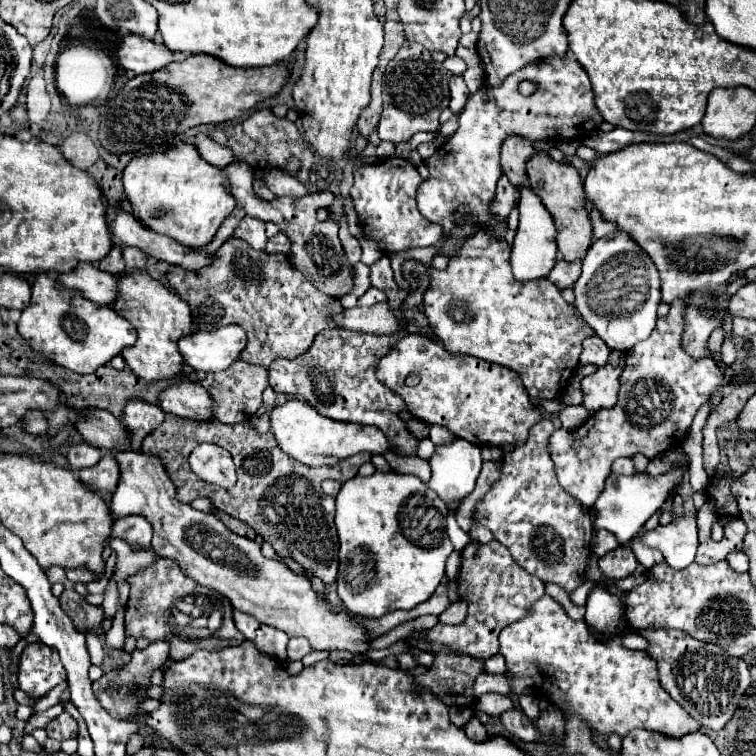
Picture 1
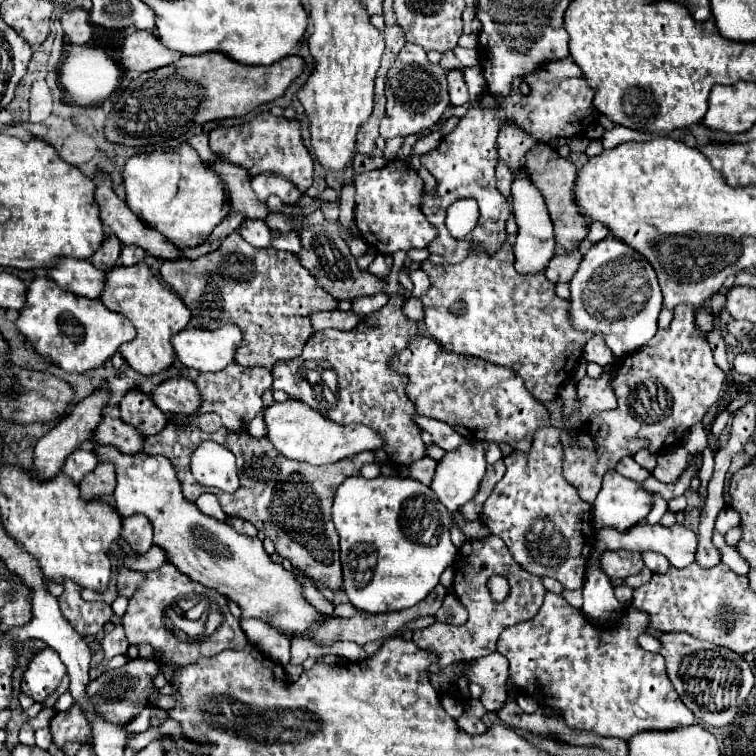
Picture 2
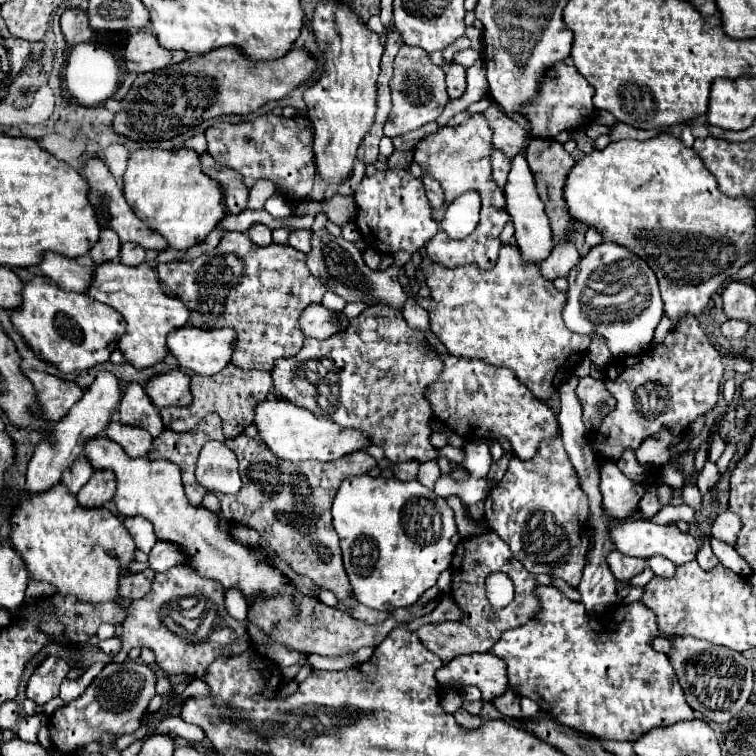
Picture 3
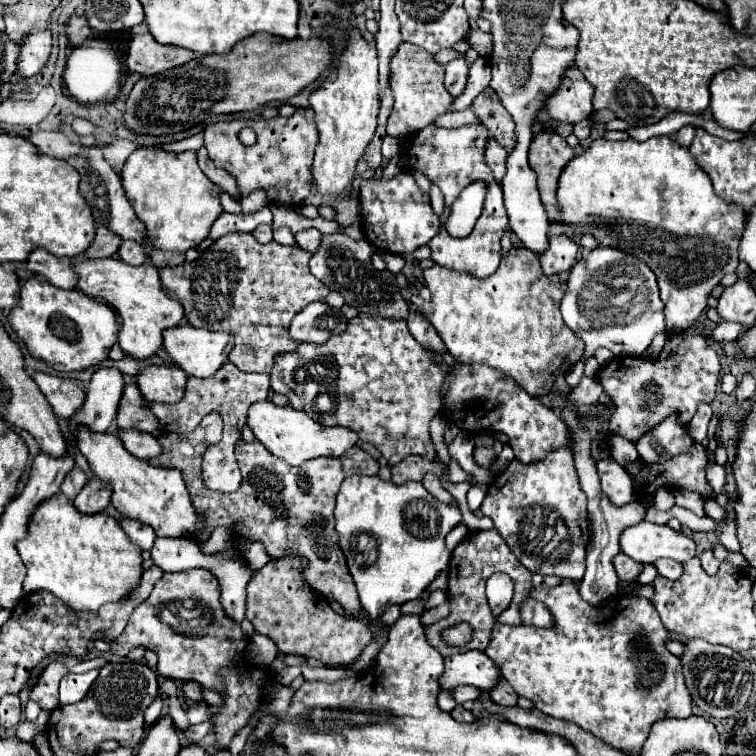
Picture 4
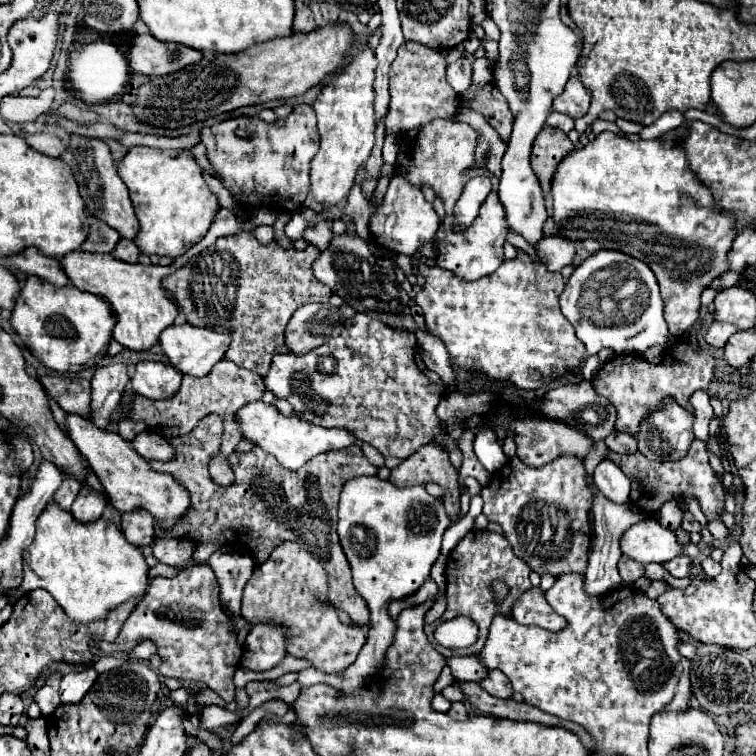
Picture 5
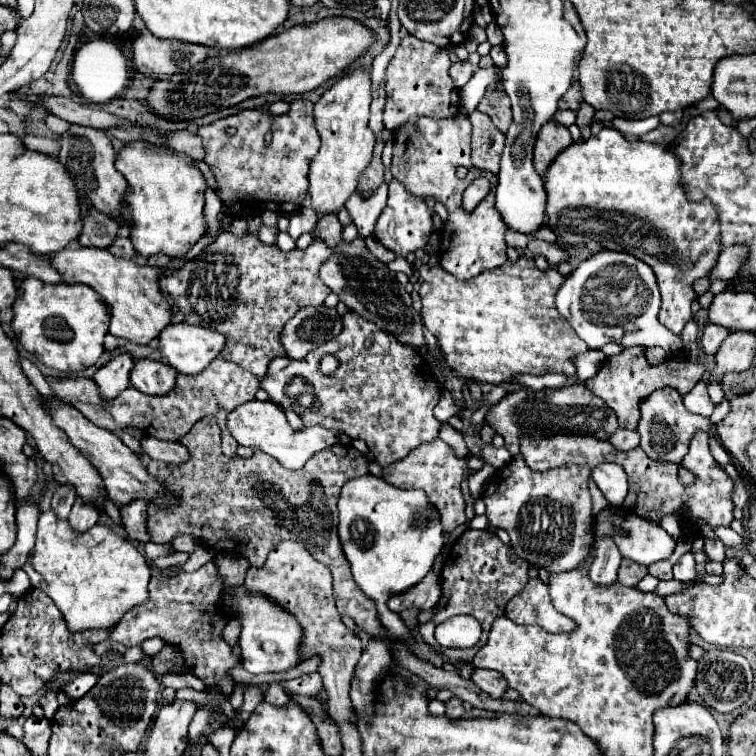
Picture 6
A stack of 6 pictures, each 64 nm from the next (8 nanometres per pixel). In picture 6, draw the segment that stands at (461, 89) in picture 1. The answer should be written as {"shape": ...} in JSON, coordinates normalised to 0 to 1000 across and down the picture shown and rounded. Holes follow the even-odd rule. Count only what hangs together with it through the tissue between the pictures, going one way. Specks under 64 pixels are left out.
{"shape":[[[619,79],[603,82],[603,85],[595,87],[595,103],[601,106],[601,114],[603,114],[606,119],[624,103],[627,95],[630,95],[630,87],[624,87]]]}

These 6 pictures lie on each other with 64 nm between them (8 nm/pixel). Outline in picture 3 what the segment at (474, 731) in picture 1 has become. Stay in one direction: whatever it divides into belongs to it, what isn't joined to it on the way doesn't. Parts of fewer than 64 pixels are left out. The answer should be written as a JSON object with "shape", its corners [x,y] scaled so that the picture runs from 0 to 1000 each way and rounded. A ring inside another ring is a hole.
{"shape":[[[614,937],[603,939],[603,942],[601,942],[601,950],[603,950],[603,955],[606,955],[608,960],[614,960],[614,963],[632,963],[632,960],[638,958],[635,947],[627,947],[627,944],[616,942]]]}

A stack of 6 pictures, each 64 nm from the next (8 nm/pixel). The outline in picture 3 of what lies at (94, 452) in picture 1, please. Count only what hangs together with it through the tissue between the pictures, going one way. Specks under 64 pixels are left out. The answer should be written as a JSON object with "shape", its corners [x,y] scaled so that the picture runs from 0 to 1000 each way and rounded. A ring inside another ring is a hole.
{"shape":[[[106,606],[95,614],[95,619],[90,624],[85,624],[82,630],[82,640],[93,653],[103,653],[103,648],[119,635],[124,619],[119,616],[119,611],[114,606]]]}

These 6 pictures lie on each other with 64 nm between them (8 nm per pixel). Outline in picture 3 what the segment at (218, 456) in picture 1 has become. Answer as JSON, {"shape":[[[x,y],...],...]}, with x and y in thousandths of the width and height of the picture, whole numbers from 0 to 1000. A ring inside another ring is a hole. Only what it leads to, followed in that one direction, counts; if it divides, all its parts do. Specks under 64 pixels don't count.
{"shape":[[[272,587],[262,606],[259,632],[274,648],[310,653],[320,644],[312,601],[296,587]]]}

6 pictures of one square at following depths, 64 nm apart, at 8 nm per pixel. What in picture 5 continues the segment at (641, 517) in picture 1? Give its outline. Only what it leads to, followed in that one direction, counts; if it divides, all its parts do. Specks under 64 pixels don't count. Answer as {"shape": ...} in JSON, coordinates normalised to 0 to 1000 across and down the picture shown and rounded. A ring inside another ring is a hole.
{"shape":[[[796,608],[786,622],[786,640],[812,667],[825,667],[833,653],[833,635],[807,608]]]}

